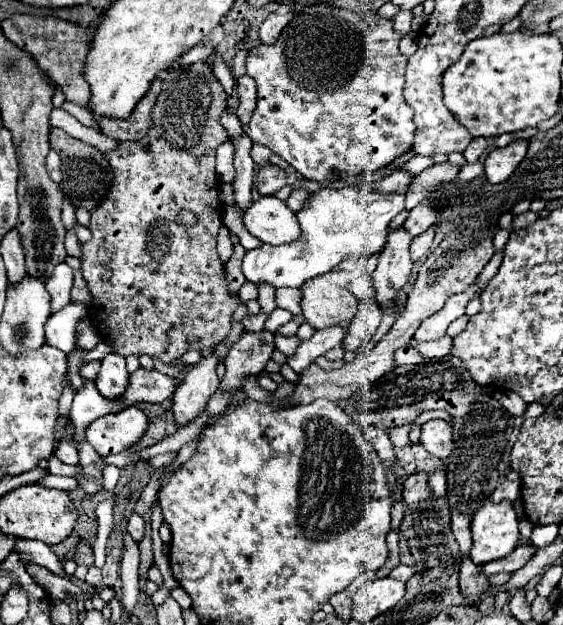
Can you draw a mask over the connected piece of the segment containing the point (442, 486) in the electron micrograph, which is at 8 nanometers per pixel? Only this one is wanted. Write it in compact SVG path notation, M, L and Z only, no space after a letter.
M440 465L436 471L432 471L432 475L428 479L428 485L432 487L432 491L438 499L446 495L446 469L444 469L444 465Z

